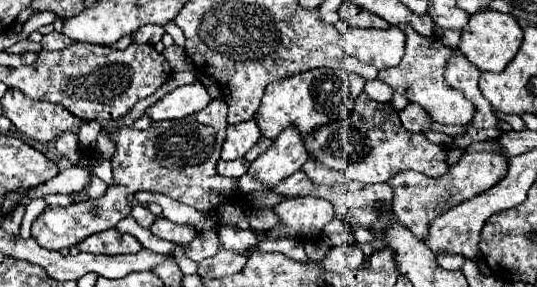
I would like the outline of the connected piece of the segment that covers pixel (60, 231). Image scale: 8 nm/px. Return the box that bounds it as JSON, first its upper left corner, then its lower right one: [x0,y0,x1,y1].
[31,98,235,250]

